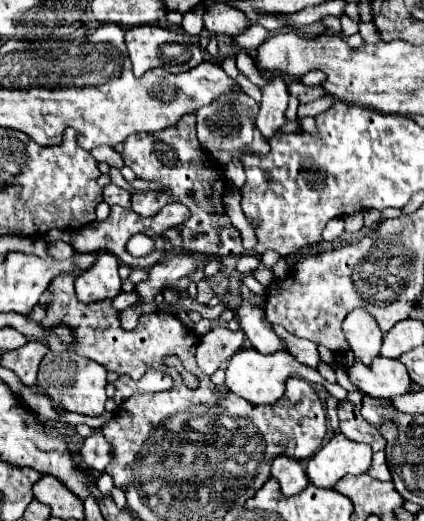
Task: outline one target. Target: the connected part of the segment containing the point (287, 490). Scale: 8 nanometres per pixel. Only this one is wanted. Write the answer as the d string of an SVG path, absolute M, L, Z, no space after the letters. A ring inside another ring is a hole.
M279 456L273 460L271 476L279 480L281 492L285 496L295 496L309 484L309 478L305 476L305 468L299 460L289 460L287 456Z

